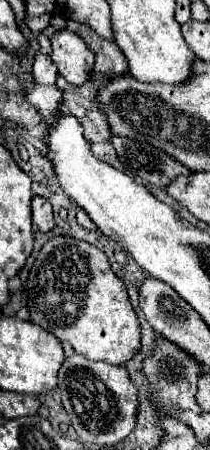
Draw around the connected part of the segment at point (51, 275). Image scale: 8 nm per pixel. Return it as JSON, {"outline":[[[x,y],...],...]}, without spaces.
{"outline":[[[71,236],[49,238],[49,242],[39,250],[35,266],[29,270],[23,290],[23,304],[27,306],[33,324],[49,330],[57,340],[69,342],[75,352],[85,354],[89,360],[103,360],[113,366],[123,366],[139,348],[139,322],[129,304],[123,282],[113,274],[107,256],[83,240]]]}

